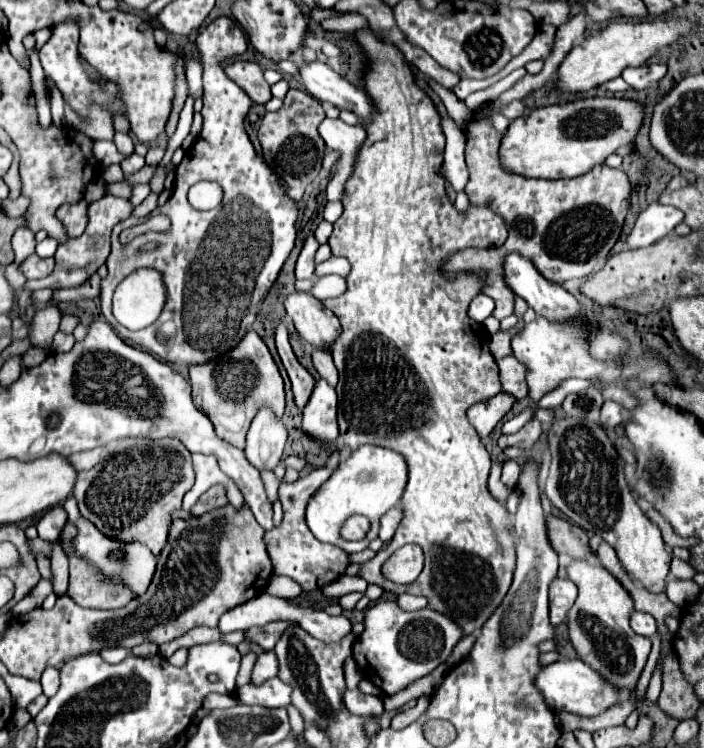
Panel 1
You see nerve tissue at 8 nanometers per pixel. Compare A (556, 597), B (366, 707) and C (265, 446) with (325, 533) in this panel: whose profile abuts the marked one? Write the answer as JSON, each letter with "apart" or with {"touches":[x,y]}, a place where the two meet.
{"A":"apart","B":"apart","C":"apart"}

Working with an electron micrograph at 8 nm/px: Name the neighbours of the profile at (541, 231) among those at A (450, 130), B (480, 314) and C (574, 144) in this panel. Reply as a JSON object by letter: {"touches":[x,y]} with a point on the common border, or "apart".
{"A":{"touches":[466,164]},"B":{"touches":[491,298]},"C":{"touches":[537,178]}}

